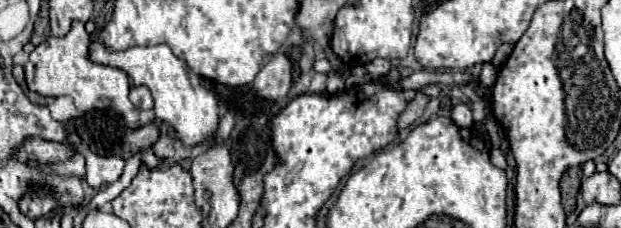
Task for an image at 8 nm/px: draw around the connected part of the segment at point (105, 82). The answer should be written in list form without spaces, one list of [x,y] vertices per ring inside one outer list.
[[[76,21],[66,37],[48,37],[42,45],[38,45],[30,53],[30,63],[24,67],[28,89],[40,93],[44,97],[60,97],[70,95],[78,111],[94,111],[94,109],[114,109],[122,119],[124,125],[130,129],[138,129],[138,109],[128,99],[130,81],[122,69],[112,69],[108,65],[100,65],[88,59],[90,35],[86,33],[84,25]]]

